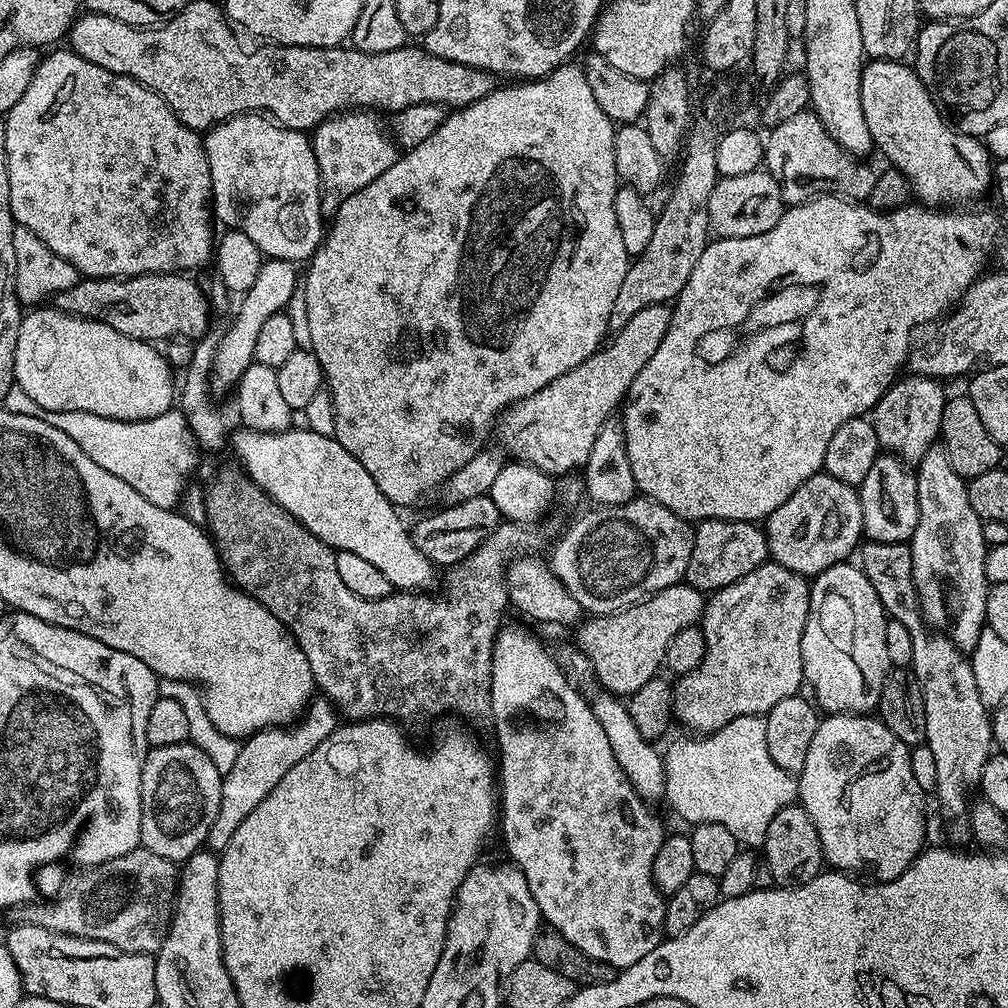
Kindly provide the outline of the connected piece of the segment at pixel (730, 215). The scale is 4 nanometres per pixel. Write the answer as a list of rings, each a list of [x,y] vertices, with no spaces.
[[[766,170],[717,179],[708,203],[708,226],[720,238],[750,238],[770,230],[785,210],[782,190]]]

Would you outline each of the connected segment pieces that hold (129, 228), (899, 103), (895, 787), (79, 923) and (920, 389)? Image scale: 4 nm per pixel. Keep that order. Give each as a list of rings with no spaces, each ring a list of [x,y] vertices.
[[[52,52],[36,65],[36,73],[30,78],[22,98],[14,102],[14,106],[3,117],[4,144],[2,151],[8,163],[8,181],[10,182],[10,210],[12,219],[19,227],[34,230],[58,258],[66,258],[79,270],[84,278],[114,278],[126,276],[145,276],[159,272],[188,274],[191,268],[200,268],[211,261],[214,256],[214,236],[212,240],[212,224],[214,225],[214,209],[212,206],[212,179],[210,166],[204,153],[204,142],[201,133],[195,132],[176,117],[176,111],[159,96],[151,92],[144,84],[134,78],[114,74],[110,70],[102,70],[102,66],[94,66],[94,62],[86,62],[77,52]]]
[[[869,59],[862,70],[862,114],[866,114],[866,126],[870,126],[870,134],[875,151],[881,152],[888,159],[887,163],[893,168],[897,168],[902,175],[908,180],[908,185],[912,187],[912,196],[915,197],[921,205],[924,206],[960,206],[963,200],[968,200],[971,196],[980,196],[994,180],[994,161],[988,154],[988,149],[977,137],[967,136],[965,132],[956,131],[955,127],[942,115],[941,108],[938,107],[936,101],[933,100],[930,93],[926,90],[926,86],[918,78],[915,67],[909,66],[907,63],[899,60],[874,60]]]
[[[828,714],[821,719],[820,725],[814,730],[814,738],[810,742],[810,750],[806,753],[806,766],[798,774],[798,803],[810,814],[810,822],[814,822],[814,830],[818,830],[818,838],[822,842],[824,859],[836,870],[860,870],[869,868],[877,881],[897,880],[909,866],[916,861],[925,847],[924,841],[924,798],[917,779],[911,769],[911,751],[909,745],[903,744],[894,733],[884,725],[883,720],[872,714]]]
[[[141,846],[130,854],[81,872],[84,873],[73,882],[72,888],[71,884],[65,887],[51,902],[33,903],[27,909],[27,919],[67,936],[118,946],[124,952],[155,954],[172,921],[178,887],[177,865]]]
[[[908,374],[897,379],[896,383],[886,390],[884,397],[877,402],[870,413],[874,434],[878,434],[878,442],[885,453],[897,456],[909,466],[916,466],[919,465],[920,459],[926,454],[926,450],[933,448],[939,441],[942,410],[946,399],[946,393],[944,393],[944,388],[940,384],[943,383],[931,376]]]

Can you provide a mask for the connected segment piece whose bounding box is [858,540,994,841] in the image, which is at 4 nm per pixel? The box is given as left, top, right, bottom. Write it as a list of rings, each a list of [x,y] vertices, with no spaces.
[[[868,540],[859,545],[859,556],[859,567],[864,569],[866,578],[870,578],[870,586],[874,586],[885,613],[910,630],[910,639],[914,641],[910,671],[918,678],[922,702],[926,706],[924,744],[934,754],[936,804],[940,807],[941,818],[948,823],[949,834],[956,840],[967,841],[970,836],[967,815],[971,792],[979,785],[982,770],[994,754],[990,709],[982,702],[982,694],[978,694],[971,659],[949,636],[933,630],[924,619],[914,582],[911,547],[907,543]]]

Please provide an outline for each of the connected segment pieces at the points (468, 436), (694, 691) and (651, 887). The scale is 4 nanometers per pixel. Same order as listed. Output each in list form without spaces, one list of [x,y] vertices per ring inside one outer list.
[[[576,62],[561,64],[543,78],[512,82],[509,88],[498,86],[486,98],[449,111],[442,126],[426,142],[418,142],[418,146],[397,155],[390,170],[378,174],[370,186],[362,186],[362,190],[350,194],[340,204],[327,225],[320,247],[307,261],[308,273],[305,271],[302,276],[306,322],[310,328],[311,351],[322,366],[327,391],[332,393],[336,411],[334,437],[362,462],[388,501],[401,509],[426,499],[436,487],[437,491],[455,472],[462,470],[474,454],[481,452],[487,445],[484,443],[488,432],[490,436],[500,413],[508,405],[542,390],[554,378],[562,378],[578,362],[586,362],[609,335],[610,310],[630,263],[614,210],[618,187],[614,167],[617,125],[602,114],[602,106],[594,99],[583,67],[572,63]]]
[[[766,562],[762,566],[758,566],[754,570],[750,570],[750,574],[746,574],[746,578],[738,578],[738,582],[734,582],[725,588],[719,588],[716,592],[711,593],[707,597],[708,605],[704,608],[705,593],[699,592],[697,588],[690,587],[686,582],[675,584],[674,586],[666,586],[666,590],[651,593],[647,598],[640,601],[639,604],[631,604],[629,608],[623,608],[621,612],[611,612],[608,616],[592,616],[581,626],[576,632],[575,643],[581,652],[586,654],[586,658],[590,658],[594,669],[595,679],[600,680],[599,687],[605,692],[614,692],[621,698],[627,698],[633,692],[642,690],[642,686],[646,686],[646,682],[650,682],[661,671],[664,664],[664,655],[666,654],[666,646],[670,642],[670,638],[674,638],[674,634],[678,634],[678,630],[683,628],[691,628],[697,623],[696,619],[704,612],[704,617],[698,621],[698,627],[704,633],[704,657],[700,665],[693,672],[688,672],[684,676],[679,677],[675,681],[672,690],[672,710],[677,721],[680,720],[688,728],[693,728],[693,733],[707,734],[717,732],[722,726],[726,726],[726,722],[734,722],[734,718],[739,716],[764,716],[771,708],[778,706],[778,702],[782,702],[782,698],[790,698],[797,695],[801,691],[804,679],[804,663],[802,662],[802,634],[806,630],[806,618],[810,610],[810,584],[805,577],[799,576],[796,572],[786,570],[786,566],[775,562]]]
[[[507,626],[501,627],[497,631],[496,640],[492,647],[492,714],[490,720],[491,723],[496,723],[496,744],[500,747],[500,760],[498,756],[498,812],[502,817],[502,828],[504,824],[504,848],[508,851],[507,859],[515,864],[517,868],[520,868],[522,874],[526,874],[526,884],[530,886],[530,894],[534,894],[534,902],[538,906],[543,923],[547,927],[558,930],[562,934],[562,938],[566,938],[566,942],[574,942],[574,946],[578,946],[578,950],[582,950],[582,954],[590,954],[590,958],[594,958],[598,962],[606,962],[617,970],[623,970],[634,966],[634,962],[642,962],[642,958],[646,958],[646,954],[650,954],[650,950],[657,948],[662,939],[666,896],[665,893],[660,891],[660,887],[653,882],[652,871],[654,870],[654,858],[658,858],[658,850],[664,844],[666,829],[664,829],[663,822],[652,813],[653,805],[636,793],[634,786],[626,778],[622,766],[618,766],[618,758],[614,758],[614,750],[610,750],[610,738],[606,738],[606,730],[602,730],[602,722],[598,722],[598,718],[594,718],[591,703],[579,691],[583,692],[573,681],[568,679],[568,675],[560,669],[557,657],[553,653],[552,656],[548,653],[547,646],[534,633],[527,632],[524,628],[507,628]]]

